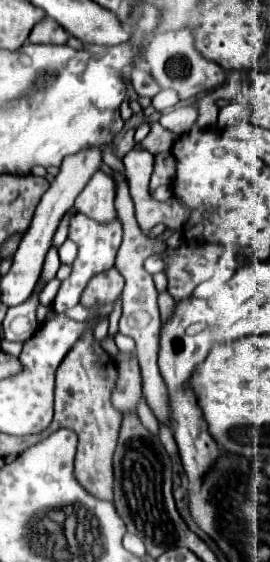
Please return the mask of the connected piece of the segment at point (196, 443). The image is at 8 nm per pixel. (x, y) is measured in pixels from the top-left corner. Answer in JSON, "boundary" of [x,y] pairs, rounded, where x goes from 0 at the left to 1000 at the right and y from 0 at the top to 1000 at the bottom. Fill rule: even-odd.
{"boundary":[[[837,475],[822,486],[796,484],[793,493],[733,507],[715,520],[711,534],[681,534],[681,541],[652,541],[652,555],[644,555],[637,569],[615,580],[600,580],[600,587],[593,587],[600,594],[593,594],[585,655],[593,655],[593,665],[622,690],[622,722],[630,722],[622,747],[630,747],[659,801],[667,801],[681,836],[711,861],[726,861],[726,854],[741,854],[741,840],[756,840],[756,833],[770,833],[770,819],[800,819],[800,811],[815,808],[815,797],[770,769],[770,754],[748,740],[726,698],[704,690],[704,673],[719,669],[726,651],[748,648],[756,637],[770,633],[770,626],[807,614],[793,612],[785,591],[785,580],[800,577],[800,555],[785,552],[774,532],[837,509],[837,502],[859,495],[870,482]],[[733,530],[767,534],[767,548],[756,534],[733,534]],[[726,580],[767,580],[767,584],[726,587]]]}

